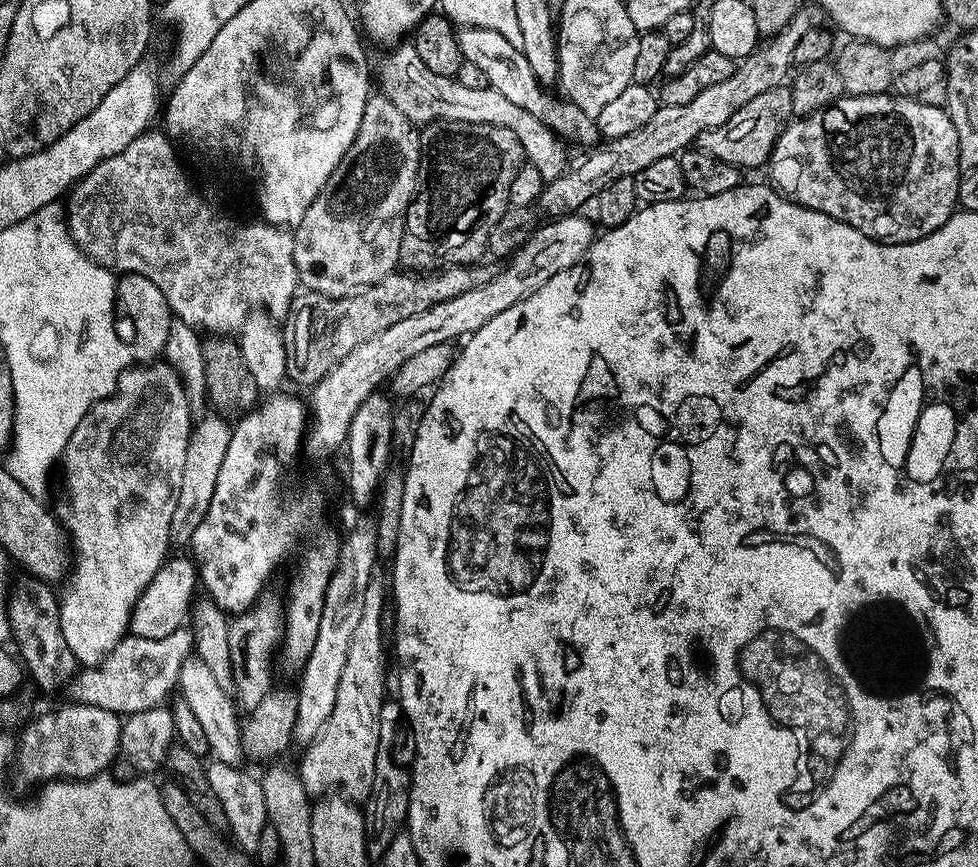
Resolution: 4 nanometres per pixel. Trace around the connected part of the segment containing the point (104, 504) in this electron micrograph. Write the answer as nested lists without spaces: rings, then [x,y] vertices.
[[[144,362],[120,375],[116,389],[78,422],[66,446],[62,457],[64,488],[68,491],[66,533],[74,559],[66,580],[68,589],[59,597],[60,625],[77,665],[102,663],[113,646],[124,639],[133,606],[150,578],[169,559],[170,518],[174,518],[174,502],[178,486],[182,486],[186,446],[193,426],[194,413],[180,375],[167,362]]]

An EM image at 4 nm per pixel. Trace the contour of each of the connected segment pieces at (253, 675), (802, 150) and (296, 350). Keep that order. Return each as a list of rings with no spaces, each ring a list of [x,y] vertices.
[[[266,590],[261,593],[261,596],[256,599],[253,604],[250,605],[244,612],[233,615],[231,617],[228,629],[230,630],[230,666],[232,667],[232,686],[230,689],[231,695],[234,697],[234,704],[237,709],[240,709],[243,713],[249,714],[258,706],[258,702],[262,702],[262,698],[266,698],[266,694],[273,689],[272,681],[272,660],[274,664],[274,657],[277,655],[279,644],[282,640],[282,602],[270,593],[270,590]]]
[[[845,94],[836,103],[828,105],[822,112],[793,119],[784,127],[778,142],[772,148],[772,158],[768,161],[766,169],[771,187],[775,188],[785,200],[793,200],[795,204],[801,204],[810,210],[830,214],[830,218],[838,218],[838,222],[846,222],[846,226],[854,226],[854,230],[862,230],[862,234],[880,240],[884,244],[909,244],[915,240],[926,238],[926,234],[934,234],[934,230],[942,227],[952,216],[952,213],[957,211],[960,199],[962,169],[958,162],[958,130],[954,130],[954,122],[950,122],[948,113],[943,107],[926,105],[899,94],[883,96],[849,96]]]
[[[492,262],[480,266],[470,265],[447,265],[440,269],[417,274],[414,272],[395,272],[387,275],[384,281],[372,284],[370,288],[363,289],[349,296],[332,297],[320,295],[317,292],[299,293],[289,308],[286,318],[288,323],[283,326],[281,336],[284,339],[285,354],[287,360],[286,378],[305,388],[311,388],[321,381],[338,364],[350,354],[351,350],[361,342],[366,342],[378,333],[386,330],[387,326],[392,326],[397,322],[402,322],[405,318],[410,318],[413,314],[422,313],[430,306],[437,305],[438,302],[448,301],[450,298],[464,294],[467,290],[472,290],[475,286],[482,286],[483,283],[490,282],[494,278],[499,267]]]

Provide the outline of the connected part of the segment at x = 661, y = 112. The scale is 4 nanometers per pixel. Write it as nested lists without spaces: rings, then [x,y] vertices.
[[[805,3],[778,35],[769,36],[766,42],[757,43],[756,49],[737,63],[734,74],[730,74],[726,82],[709,86],[691,102],[682,102],[682,106],[664,104],[657,107],[654,118],[650,118],[646,126],[634,130],[634,134],[626,134],[626,138],[597,142],[580,150],[577,156],[573,155],[564,165],[564,172],[558,174],[558,178],[545,183],[538,208],[541,208],[548,218],[571,216],[578,212],[586,198],[597,196],[602,190],[606,190],[610,182],[618,182],[618,178],[627,176],[634,177],[638,170],[646,170],[650,162],[658,162],[658,158],[676,156],[693,147],[702,133],[730,122],[730,118],[734,118],[734,114],[738,114],[738,110],[742,110],[746,102],[758,98],[758,94],[766,94],[766,90],[781,87],[793,71],[794,49],[802,39],[802,34],[815,28],[824,28],[825,24],[823,7],[819,3]]]

